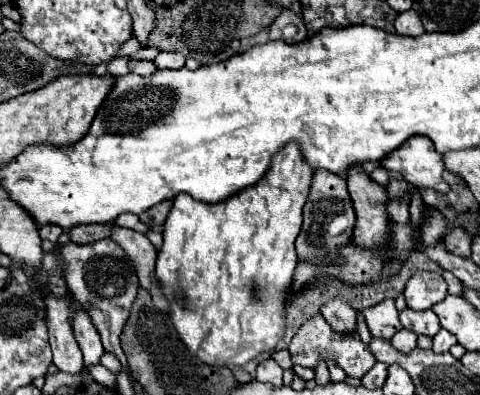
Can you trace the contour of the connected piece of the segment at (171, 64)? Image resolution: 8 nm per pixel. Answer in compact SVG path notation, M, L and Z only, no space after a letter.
M160 53L154 63L158 69L180 69L184 67L184 57L180 53Z

